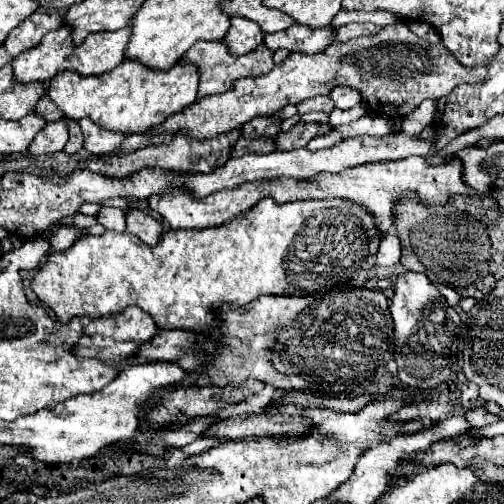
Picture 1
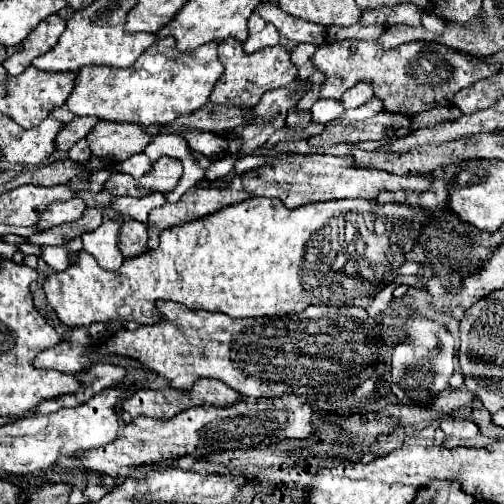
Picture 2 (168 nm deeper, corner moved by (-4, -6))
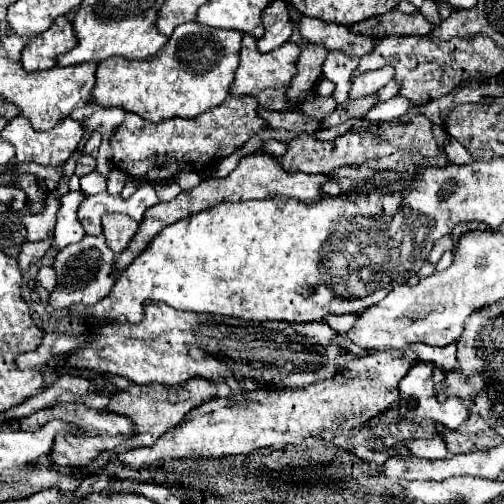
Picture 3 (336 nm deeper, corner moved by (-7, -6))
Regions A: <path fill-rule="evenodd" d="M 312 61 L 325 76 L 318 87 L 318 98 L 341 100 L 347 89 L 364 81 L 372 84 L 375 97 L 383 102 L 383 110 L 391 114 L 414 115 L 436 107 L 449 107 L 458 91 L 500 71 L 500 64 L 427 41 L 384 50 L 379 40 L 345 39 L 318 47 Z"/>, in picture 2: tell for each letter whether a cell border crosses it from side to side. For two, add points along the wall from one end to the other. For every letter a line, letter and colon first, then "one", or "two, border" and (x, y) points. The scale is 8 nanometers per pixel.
A: one

